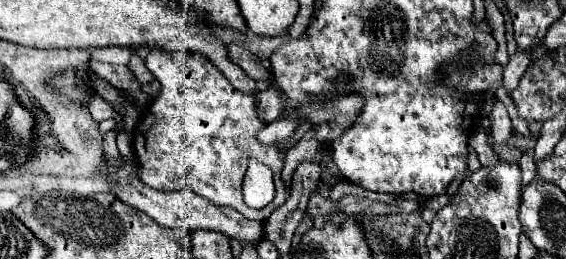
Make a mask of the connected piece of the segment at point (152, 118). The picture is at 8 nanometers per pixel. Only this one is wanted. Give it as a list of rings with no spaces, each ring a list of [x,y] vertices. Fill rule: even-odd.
[[[151,49],[145,65],[161,83],[161,93],[135,129],[133,149],[143,185],[157,191],[189,189],[219,207],[233,207],[247,219],[265,223],[271,213],[287,201],[291,189],[281,181],[287,151],[257,141],[257,133],[265,129],[267,123],[259,119],[255,95],[237,91],[207,57],[195,51],[167,53]],[[249,159],[257,159],[273,171],[277,195],[265,209],[249,209],[243,203],[241,183]]]

